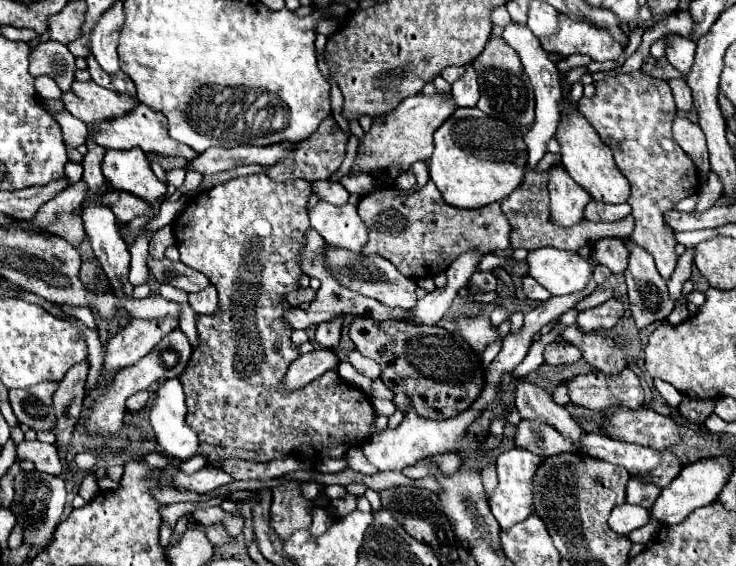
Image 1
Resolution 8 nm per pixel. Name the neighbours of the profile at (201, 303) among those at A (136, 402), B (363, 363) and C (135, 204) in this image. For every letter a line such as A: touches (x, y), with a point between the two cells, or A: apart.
A: apart
B: apart
C: apart

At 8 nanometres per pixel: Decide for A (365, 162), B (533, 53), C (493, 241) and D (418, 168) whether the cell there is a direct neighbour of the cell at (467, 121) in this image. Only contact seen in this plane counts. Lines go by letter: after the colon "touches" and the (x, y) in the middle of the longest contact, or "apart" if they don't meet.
A: touches (436, 130)
B: touches (527, 153)
C: touches (453, 205)
D: touches (427, 170)

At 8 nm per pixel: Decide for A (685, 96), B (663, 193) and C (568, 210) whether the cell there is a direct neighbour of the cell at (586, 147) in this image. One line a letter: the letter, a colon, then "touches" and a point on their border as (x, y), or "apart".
A: apart
B: touches (608, 147)
C: touches (576, 181)

